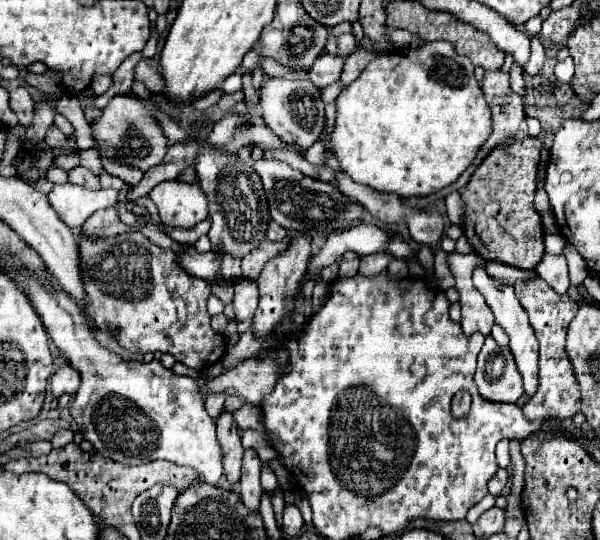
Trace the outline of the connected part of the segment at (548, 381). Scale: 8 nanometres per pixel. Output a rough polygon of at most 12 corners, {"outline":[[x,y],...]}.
{"outline":[[540,276],[516,282],[540,342],[526,420],[570,418],[580,392],[564,350],[578,302]]}

